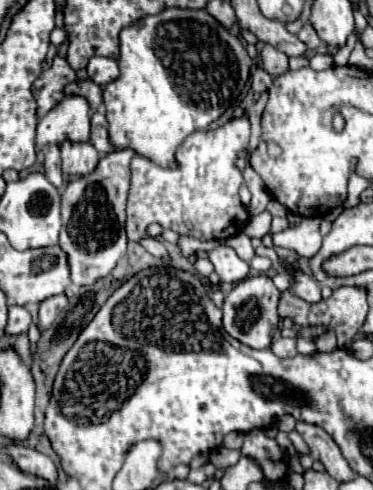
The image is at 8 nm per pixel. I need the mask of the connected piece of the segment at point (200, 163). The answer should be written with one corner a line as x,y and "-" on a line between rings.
245,110
243,116
233,118
215,130
193,132
175,152
175,162
177,162
175,168
163,168
153,160
135,154
131,160
131,186
129,186
129,202
127,202
127,224
125,224
127,238
139,240
141,236
145,236
147,224
153,222
161,224
163,228
171,228
179,234
187,234
201,240
225,240
229,236
235,236
239,230
243,230
249,214
237,194
243,176
233,162
237,152
249,146
249,136
251,136
251,122
249,122
249,112

